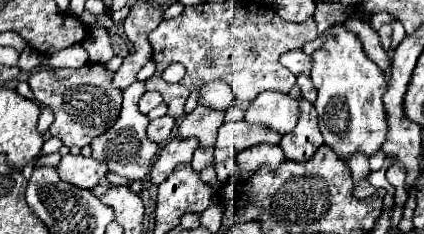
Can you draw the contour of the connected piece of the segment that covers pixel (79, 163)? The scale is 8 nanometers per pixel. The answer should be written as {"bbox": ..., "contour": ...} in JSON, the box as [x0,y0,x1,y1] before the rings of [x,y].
{"bbox":[58,155,108,189],"contour":[[[64,155],[58,163],[58,175],[76,187],[82,189],[92,189],[98,185],[100,177],[108,171],[106,163],[100,163],[92,157],[82,157],[82,155]]]}

